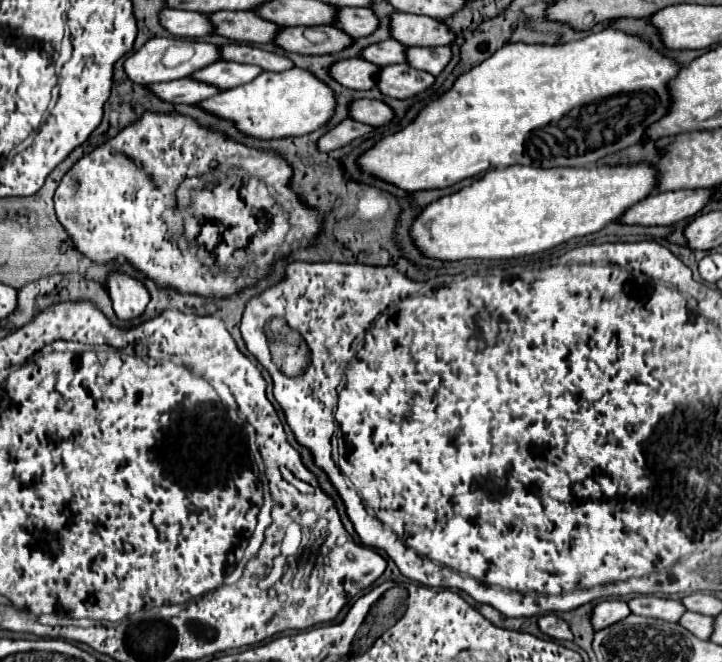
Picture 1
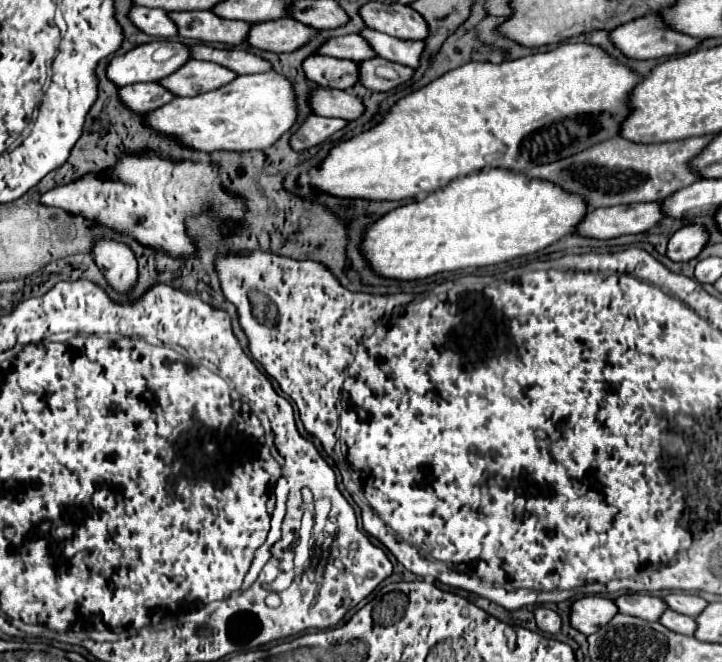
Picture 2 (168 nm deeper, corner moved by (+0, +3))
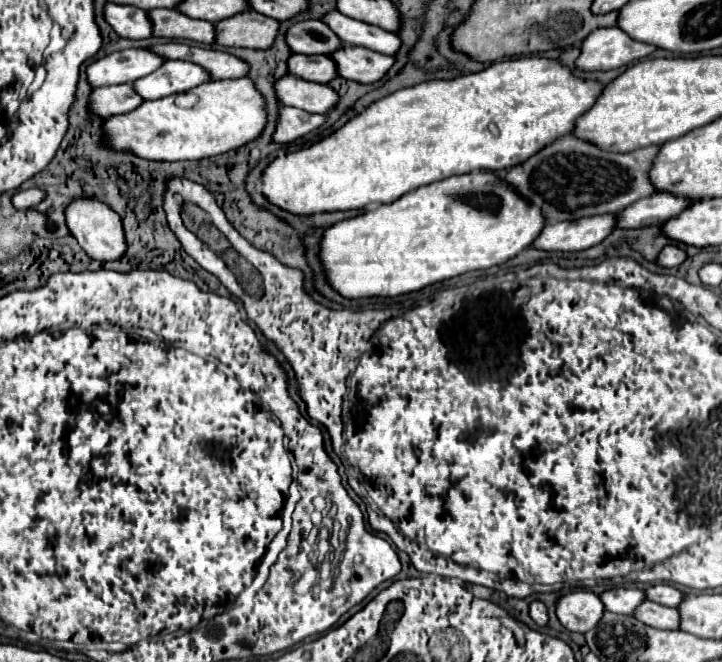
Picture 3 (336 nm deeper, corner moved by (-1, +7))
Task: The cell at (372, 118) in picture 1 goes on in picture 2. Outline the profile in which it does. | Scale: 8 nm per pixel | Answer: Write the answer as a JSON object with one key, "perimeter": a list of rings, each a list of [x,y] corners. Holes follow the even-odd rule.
{"perimeter":[[[319,88],[311,94],[311,106],[319,116],[343,120],[357,120],[365,112],[363,100],[351,90]]]}

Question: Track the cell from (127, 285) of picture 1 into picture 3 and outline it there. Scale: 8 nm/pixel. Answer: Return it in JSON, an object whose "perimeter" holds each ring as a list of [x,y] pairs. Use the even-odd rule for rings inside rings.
{"perimeter":[[[76,198],[66,206],[64,216],[66,216],[70,234],[80,242],[80,246],[86,250],[86,254],[90,258],[116,260],[126,252],[126,240],[124,240],[120,216],[108,204],[104,204],[96,198]]]}

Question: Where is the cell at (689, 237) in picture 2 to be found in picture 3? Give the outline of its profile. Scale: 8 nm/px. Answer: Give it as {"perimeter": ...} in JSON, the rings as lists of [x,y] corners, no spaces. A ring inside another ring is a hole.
{"perimeter":[[[666,246],[666,248],[658,254],[656,264],[662,266],[662,268],[674,268],[674,266],[680,266],[680,264],[684,262],[684,258],[686,258],[684,250],[680,250],[680,248],[676,248],[676,246]]]}

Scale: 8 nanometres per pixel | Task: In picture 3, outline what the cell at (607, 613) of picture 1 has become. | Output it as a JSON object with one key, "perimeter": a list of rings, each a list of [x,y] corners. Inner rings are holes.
{"perimeter":[[[574,590],[556,600],[556,616],[570,632],[592,630],[604,614],[602,600],[588,590]]]}

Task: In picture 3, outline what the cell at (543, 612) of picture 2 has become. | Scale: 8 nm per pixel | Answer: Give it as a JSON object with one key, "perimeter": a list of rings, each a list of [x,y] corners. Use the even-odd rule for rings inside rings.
{"perimeter":[[[532,600],[529,605],[529,614],[538,626],[546,626],[548,624],[548,610],[546,610],[544,602]]]}

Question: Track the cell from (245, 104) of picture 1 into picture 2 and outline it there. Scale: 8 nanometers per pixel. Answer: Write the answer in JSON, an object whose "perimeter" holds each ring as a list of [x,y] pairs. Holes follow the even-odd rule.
{"perimeter":[[[263,72],[237,76],[233,82],[197,94],[193,98],[175,98],[173,102],[153,110],[145,116],[149,126],[157,132],[173,134],[183,144],[203,152],[215,150],[265,150],[281,138],[297,122],[295,88],[283,74]]]}

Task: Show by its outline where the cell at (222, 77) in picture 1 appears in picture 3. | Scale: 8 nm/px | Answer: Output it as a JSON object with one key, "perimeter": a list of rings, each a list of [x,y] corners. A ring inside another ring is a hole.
{"perimeter":[[[166,60],[160,70],[138,78],[132,88],[136,88],[136,94],[140,94],[144,100],[158,100],[186,92],[202,82],[208,82],[208,72],[204,68],[184,60]]]}

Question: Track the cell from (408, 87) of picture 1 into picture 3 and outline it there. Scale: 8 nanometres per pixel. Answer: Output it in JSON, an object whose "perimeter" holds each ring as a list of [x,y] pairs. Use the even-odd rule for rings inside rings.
{"perimeter":[[[344,44],[336,54],[330,54],[330,58],[336,60],[336,72],[338,76],[362,84],[372,84],[380,80],[388,68],[394,64],[392,56],[372,52],[368,48],[360,46],[348,46]]]}

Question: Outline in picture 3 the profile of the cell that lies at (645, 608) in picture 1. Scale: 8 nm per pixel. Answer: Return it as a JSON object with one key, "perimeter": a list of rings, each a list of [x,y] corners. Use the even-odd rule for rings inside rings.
{"perimeter":[[[612,588],[600,594],[600,600],[604,602],[604,608],[608,612],[616,614],[632,614],[636,606],[644,600],[644,592],[638,588]]]}

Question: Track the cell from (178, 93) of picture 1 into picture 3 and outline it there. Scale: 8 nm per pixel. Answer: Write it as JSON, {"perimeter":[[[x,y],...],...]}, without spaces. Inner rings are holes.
{"perimeter":[[[120,84],[120,86],[94,88],[88,108],[98,118],[110,118],[134,110],[136,106],[140,106],[140,102],[144,100],[132,90],[130,84]]]}

